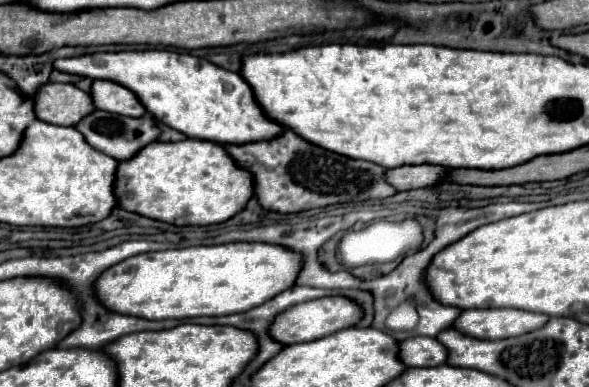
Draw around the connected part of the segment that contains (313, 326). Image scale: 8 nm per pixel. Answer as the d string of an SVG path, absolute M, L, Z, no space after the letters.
M328 296L328 298L302 302L302 304L296 304L296 306L288 308L286 312L276 316L270 330L272 330L272 336L278 342L290 346L290 344L296 344L296 342L312 342L312 340L330 336L338 330L346 330L350 326L356 326L362 318L364 318L364 310L358 302L354 302L346 296Z

